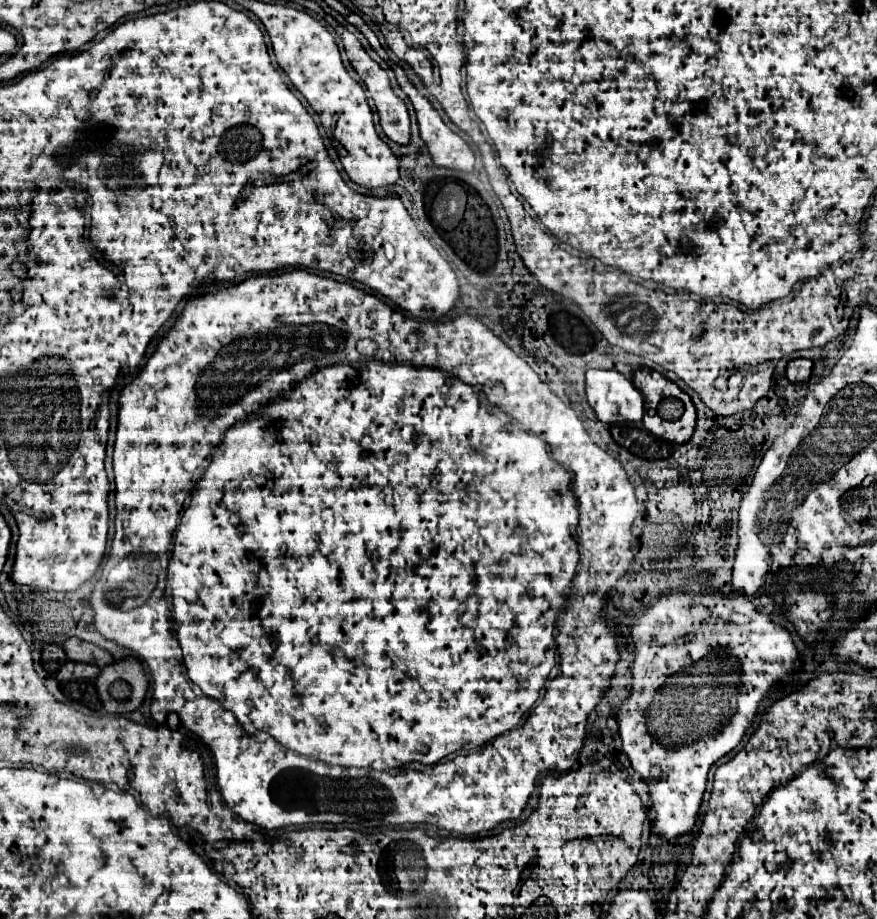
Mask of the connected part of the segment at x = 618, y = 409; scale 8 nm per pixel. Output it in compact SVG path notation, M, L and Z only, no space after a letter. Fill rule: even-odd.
M590 368L586 372L586 394L598 420L606 424L638 424L644 416L644 396L616 370Z

